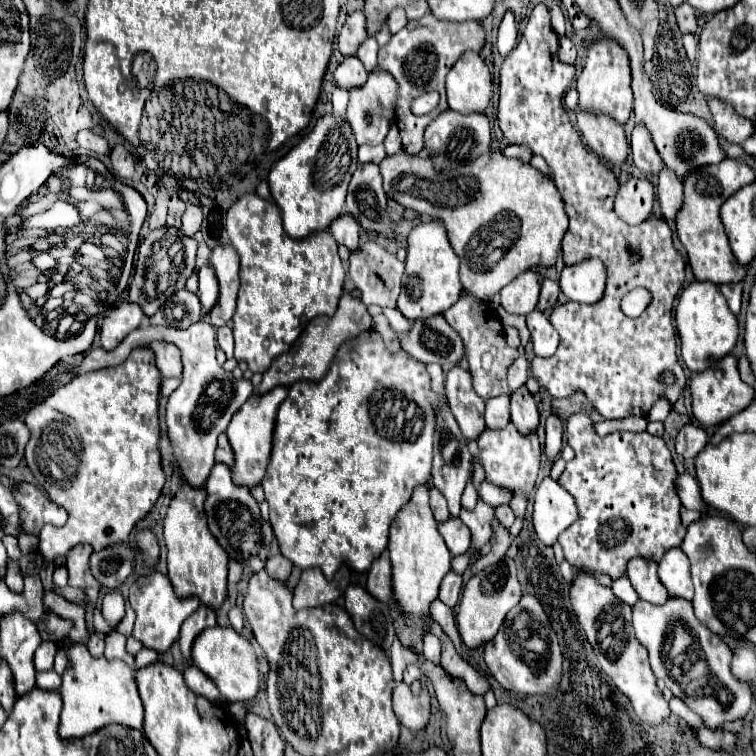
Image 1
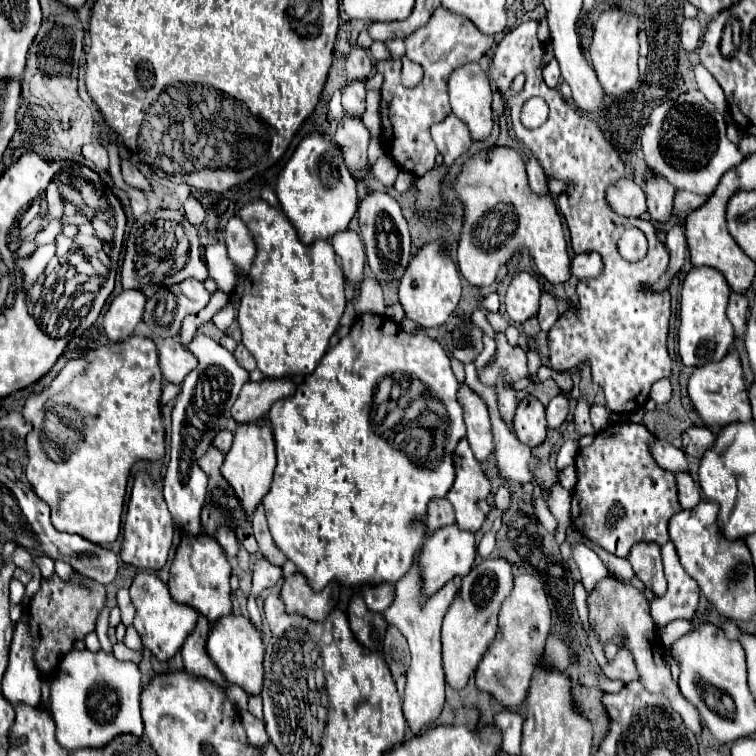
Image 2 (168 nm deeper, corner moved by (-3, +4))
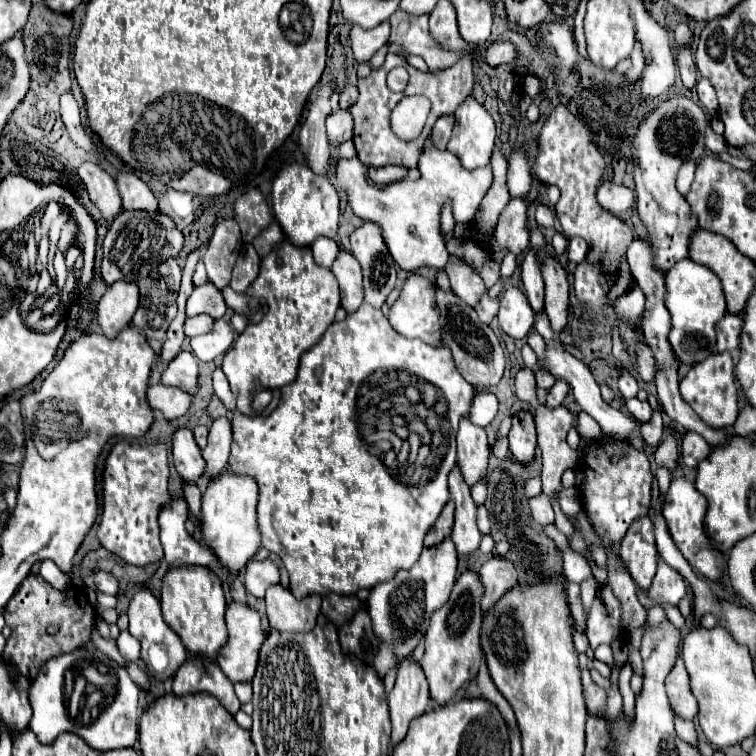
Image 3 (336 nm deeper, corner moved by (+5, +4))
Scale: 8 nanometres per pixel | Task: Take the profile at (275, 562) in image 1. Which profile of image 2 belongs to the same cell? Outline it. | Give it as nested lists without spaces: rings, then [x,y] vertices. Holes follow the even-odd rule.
[[[258,558],[254,562],[254,576],[252,576],[252,594],[258,596],[260,592],[272,588],[282,578],[282,568],[270,564],[266,558]]]

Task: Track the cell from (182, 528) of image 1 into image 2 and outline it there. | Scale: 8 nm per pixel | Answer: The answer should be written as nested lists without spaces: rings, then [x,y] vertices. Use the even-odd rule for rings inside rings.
[[[200,534],[198,538],[184,536],[172,568],[170,568],[170,580],[168,580],[168,590],[174,602],[186,604],[194,608],[198,614],[206,616],[210,626],[216,624],[222,616],[228,616],[232,612],[232,600],[230,600],[230,562],[226,560],[224,550],[220,544],[206,534]]]

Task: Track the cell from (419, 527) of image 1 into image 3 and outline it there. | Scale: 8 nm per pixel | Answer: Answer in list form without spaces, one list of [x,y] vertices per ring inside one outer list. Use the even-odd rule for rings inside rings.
[[[406,656],[398,664],[394,690],[388,694],[392,718],[392,744],[398,744],[406,736],[408,724],[414,718],[428,712],[430,702],[430,688],[422,666],[416,660],[412,660],[412,656]]]

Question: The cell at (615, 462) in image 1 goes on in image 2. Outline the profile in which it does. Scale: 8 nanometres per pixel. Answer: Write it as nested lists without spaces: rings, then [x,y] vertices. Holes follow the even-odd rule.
[[[618,422],[600,430],[594,442],[580,448],[576,454],[576,486],[572,490],[572,524],[590,540],[600,544],[614,556],[626,558],[630,548],[638,542],[658,542],[660,546],[670,540],[668,522],[680,510],[676,480],[672,472],[666,472],[656,464],[650,454],[650,442],[654,436],[642,424]]]

